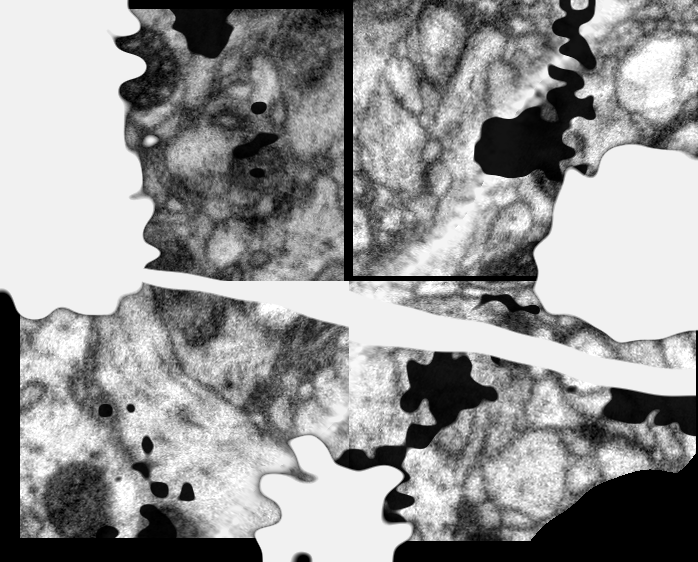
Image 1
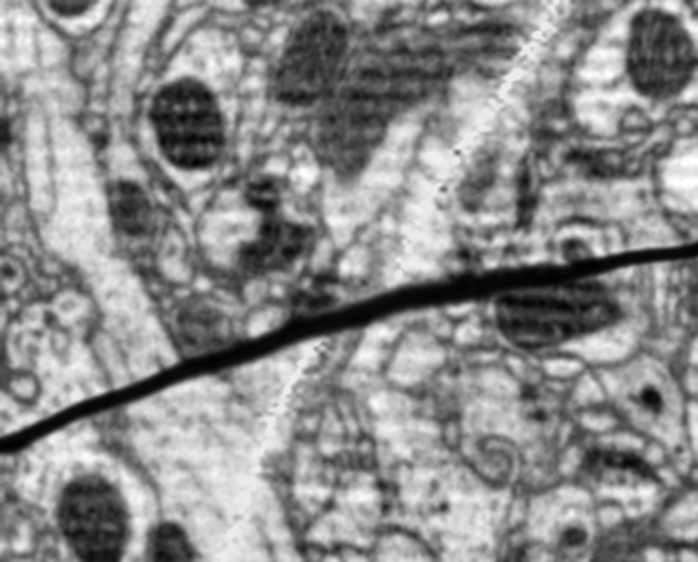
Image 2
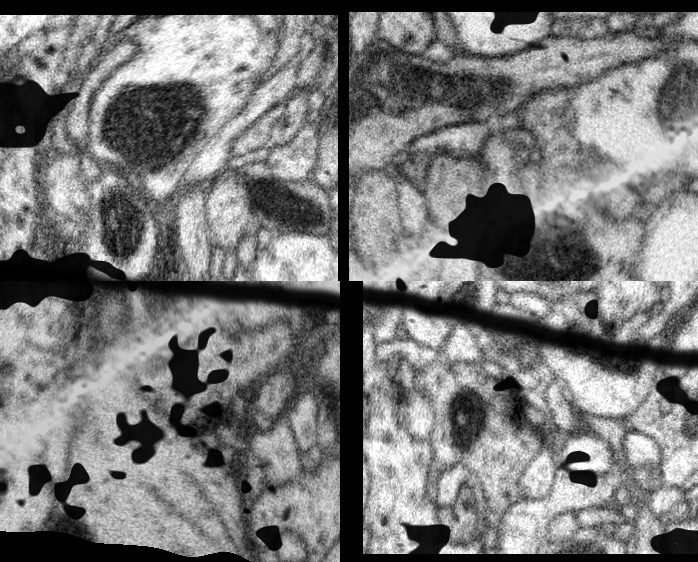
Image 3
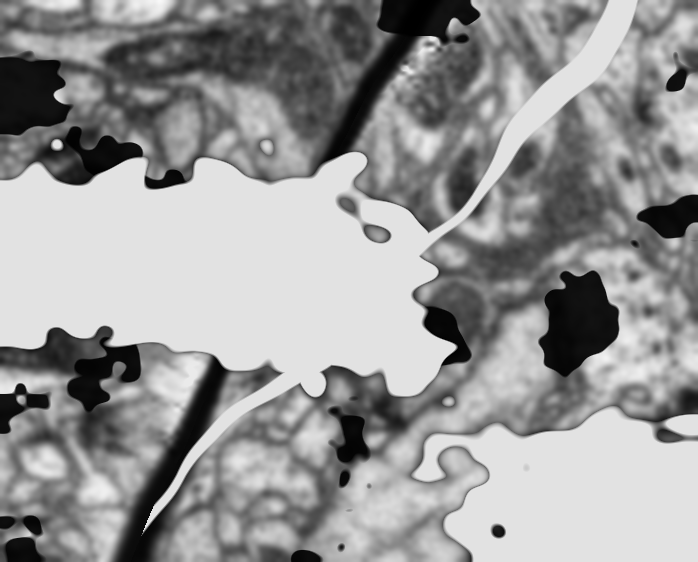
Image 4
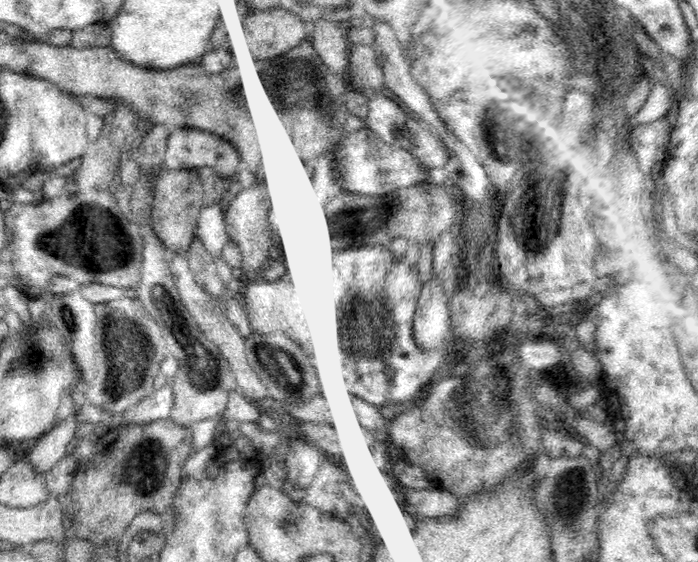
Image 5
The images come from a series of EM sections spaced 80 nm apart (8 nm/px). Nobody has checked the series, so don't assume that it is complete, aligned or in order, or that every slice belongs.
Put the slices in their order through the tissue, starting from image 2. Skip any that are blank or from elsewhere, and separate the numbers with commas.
2, 1, 4, 3, 5

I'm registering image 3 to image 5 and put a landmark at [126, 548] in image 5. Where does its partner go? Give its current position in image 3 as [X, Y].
[480, 517]

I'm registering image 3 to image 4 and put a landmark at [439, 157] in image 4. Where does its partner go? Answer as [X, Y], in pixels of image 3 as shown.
[143, 201]

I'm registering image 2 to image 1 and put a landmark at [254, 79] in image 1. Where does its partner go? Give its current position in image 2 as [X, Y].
[298, 151]

